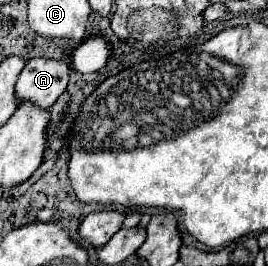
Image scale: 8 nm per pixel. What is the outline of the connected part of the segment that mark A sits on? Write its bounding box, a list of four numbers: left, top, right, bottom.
[16,58,68,108]

